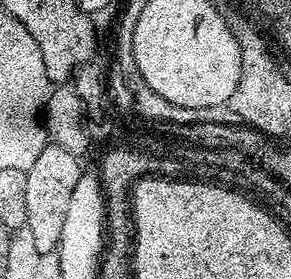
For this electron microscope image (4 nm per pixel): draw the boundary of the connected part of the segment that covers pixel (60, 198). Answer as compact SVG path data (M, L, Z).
M48 142L28 171L26 171L26 227L34 237L38 250L43 252L56 252L60 247L62 238L62 225L66 223L66 210L70 206L70 198L74 194L74 185L80 177L80 166L68 150L62 146Z

